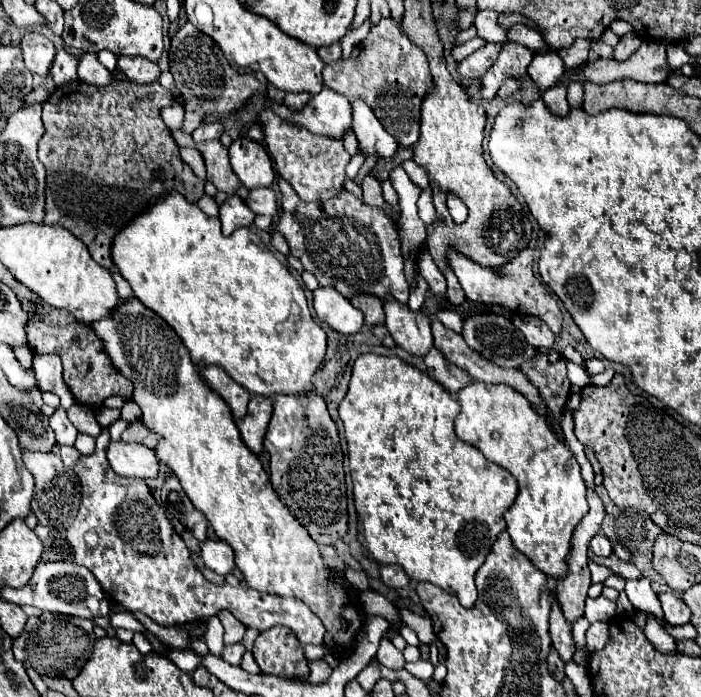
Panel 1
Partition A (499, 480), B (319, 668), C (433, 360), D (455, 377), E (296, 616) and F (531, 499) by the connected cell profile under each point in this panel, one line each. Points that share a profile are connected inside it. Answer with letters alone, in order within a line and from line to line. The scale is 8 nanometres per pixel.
A
B
C D
E
F

